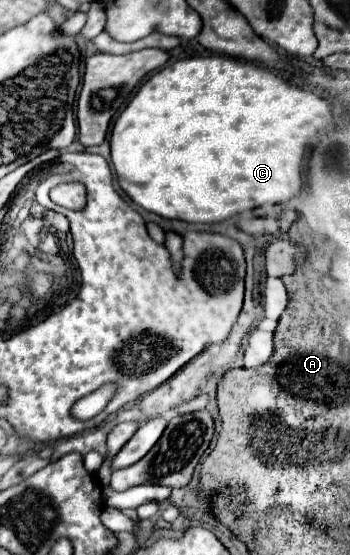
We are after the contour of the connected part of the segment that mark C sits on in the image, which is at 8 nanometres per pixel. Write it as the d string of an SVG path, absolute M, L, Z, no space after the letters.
M224 55L188 57L188 59L176 61L164 69L160 69L138 89L134 99L120 113L120 117L116 119L116 123L112 127L109 141L110 160L116 175L118 175L118 185L142 209L152 211L152 213L166 217L166 219L180 219L180 221L188 221L188 223L218 223L218 221L224 221L232 215L244 213L248 209L254 209L254 207L260 207L266 203L284 203L284 201L296 197L302 189L300 163L302 163L304 147L320 129L324 129L332 121L334 121L334 115L332 115L328 101L324 101L322 97L314 95L308 89L286 83L284 79L280 79L278 75L274 75L266 67L258 67L254 63L246 63L242 59L224 57Z

